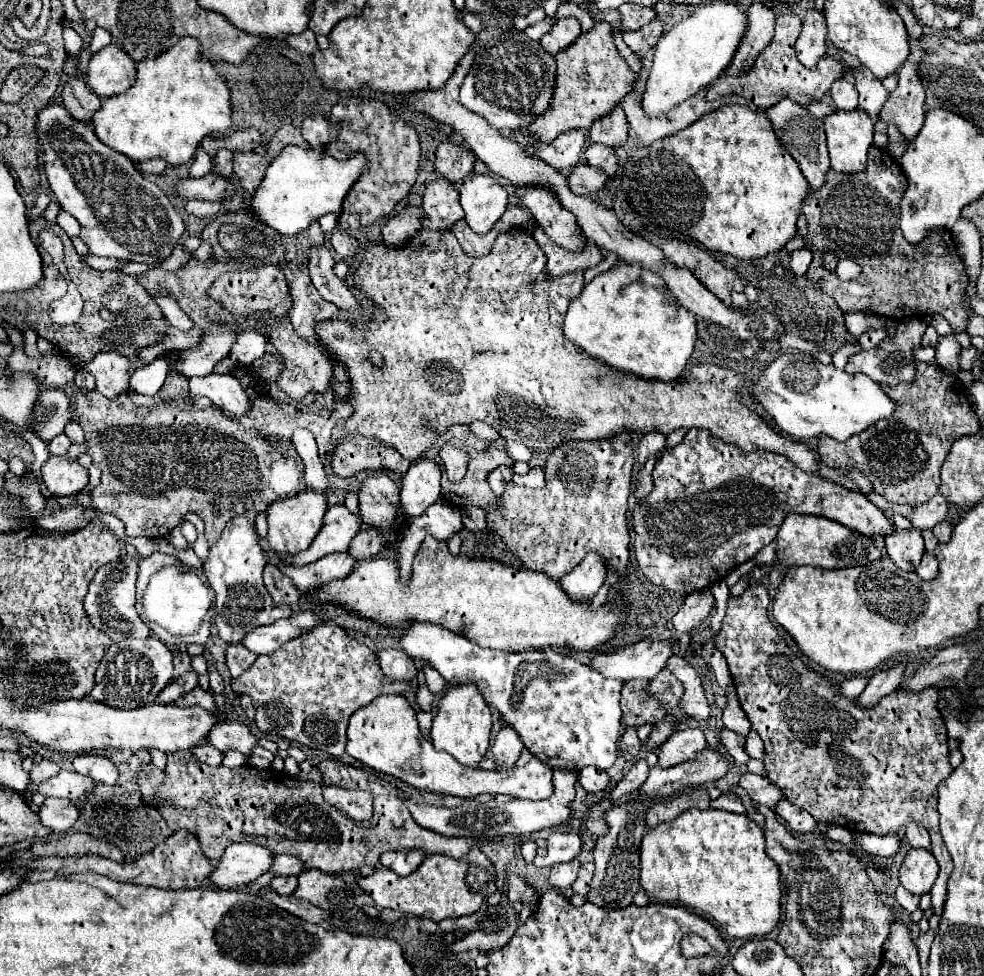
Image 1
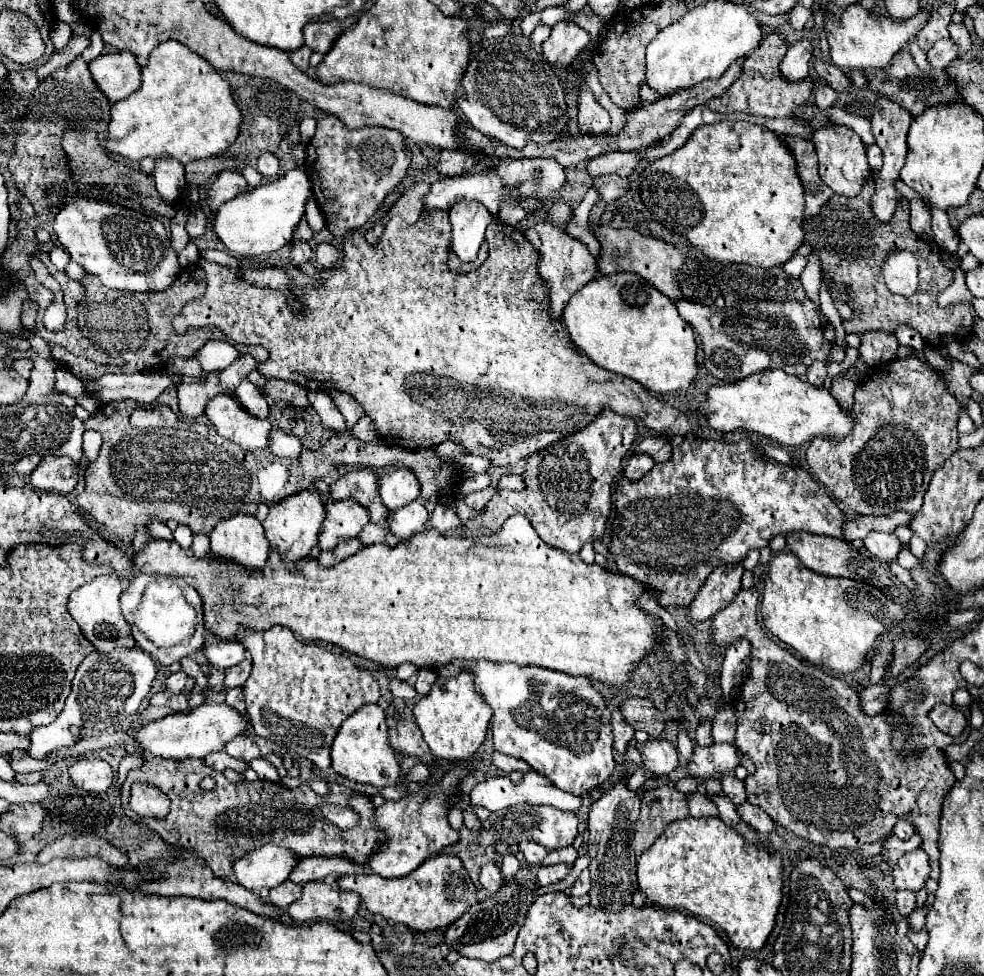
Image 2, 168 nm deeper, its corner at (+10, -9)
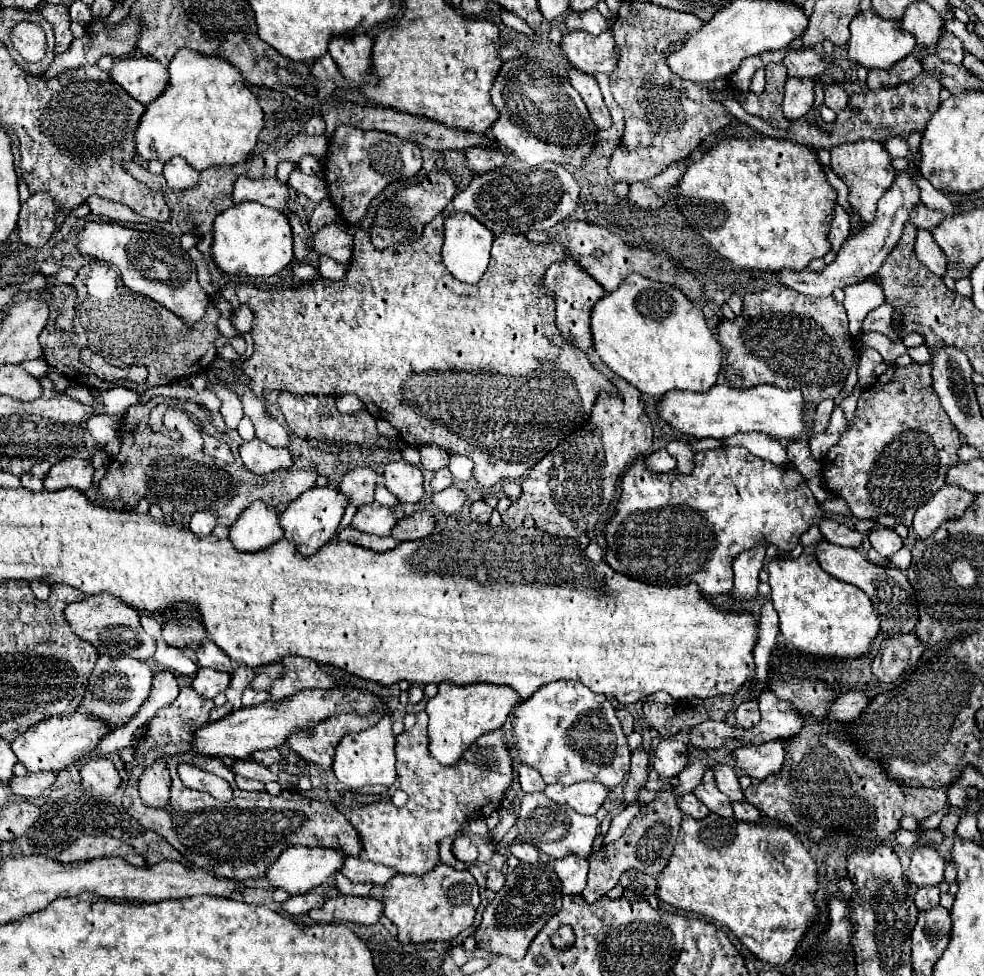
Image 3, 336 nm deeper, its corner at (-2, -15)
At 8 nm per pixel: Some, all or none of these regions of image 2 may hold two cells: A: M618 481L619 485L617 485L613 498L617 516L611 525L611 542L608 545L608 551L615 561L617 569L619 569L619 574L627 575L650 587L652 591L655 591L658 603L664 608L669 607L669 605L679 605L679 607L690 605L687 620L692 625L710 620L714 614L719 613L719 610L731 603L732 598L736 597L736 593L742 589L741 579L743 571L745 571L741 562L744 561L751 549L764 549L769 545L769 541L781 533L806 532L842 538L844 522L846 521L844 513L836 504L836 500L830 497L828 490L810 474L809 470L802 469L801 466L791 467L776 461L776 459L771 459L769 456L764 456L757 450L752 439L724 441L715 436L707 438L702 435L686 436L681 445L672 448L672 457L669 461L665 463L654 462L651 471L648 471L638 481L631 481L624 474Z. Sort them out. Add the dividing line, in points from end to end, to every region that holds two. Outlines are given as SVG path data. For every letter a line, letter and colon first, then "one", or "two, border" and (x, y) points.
A: two, border (740, 562), (720, 564), (716, 567), (695, 593), (690, 604)

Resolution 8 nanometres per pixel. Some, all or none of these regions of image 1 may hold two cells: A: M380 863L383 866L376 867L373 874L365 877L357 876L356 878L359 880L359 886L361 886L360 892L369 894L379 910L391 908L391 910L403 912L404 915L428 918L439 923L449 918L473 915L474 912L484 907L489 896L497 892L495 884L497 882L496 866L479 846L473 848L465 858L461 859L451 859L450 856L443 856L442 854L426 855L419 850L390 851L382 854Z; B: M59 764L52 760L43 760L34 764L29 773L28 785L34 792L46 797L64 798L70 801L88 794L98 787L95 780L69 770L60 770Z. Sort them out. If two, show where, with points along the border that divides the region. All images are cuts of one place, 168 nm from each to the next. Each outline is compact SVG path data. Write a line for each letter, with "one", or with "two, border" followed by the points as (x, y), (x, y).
A: two, border (426, 855), (416, 868), (406, 875), (401, 875), (385, 865), (383, 866)
B: two, border (60, 771), (47, 779), (34, 788)

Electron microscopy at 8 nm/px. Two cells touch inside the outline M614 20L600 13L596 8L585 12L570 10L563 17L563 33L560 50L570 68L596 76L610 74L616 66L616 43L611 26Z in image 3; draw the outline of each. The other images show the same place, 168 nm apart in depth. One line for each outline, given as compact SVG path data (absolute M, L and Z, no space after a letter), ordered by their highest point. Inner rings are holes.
M596 8L585 12L575 12L570 10L563 17L563 31L587 31L591 35L597 36L607 30L611 30L614 20L600 13Z
M612 30L597 36L587 31L563 31L560 50L570 68L592 76L610 74L616 66L616 43Z

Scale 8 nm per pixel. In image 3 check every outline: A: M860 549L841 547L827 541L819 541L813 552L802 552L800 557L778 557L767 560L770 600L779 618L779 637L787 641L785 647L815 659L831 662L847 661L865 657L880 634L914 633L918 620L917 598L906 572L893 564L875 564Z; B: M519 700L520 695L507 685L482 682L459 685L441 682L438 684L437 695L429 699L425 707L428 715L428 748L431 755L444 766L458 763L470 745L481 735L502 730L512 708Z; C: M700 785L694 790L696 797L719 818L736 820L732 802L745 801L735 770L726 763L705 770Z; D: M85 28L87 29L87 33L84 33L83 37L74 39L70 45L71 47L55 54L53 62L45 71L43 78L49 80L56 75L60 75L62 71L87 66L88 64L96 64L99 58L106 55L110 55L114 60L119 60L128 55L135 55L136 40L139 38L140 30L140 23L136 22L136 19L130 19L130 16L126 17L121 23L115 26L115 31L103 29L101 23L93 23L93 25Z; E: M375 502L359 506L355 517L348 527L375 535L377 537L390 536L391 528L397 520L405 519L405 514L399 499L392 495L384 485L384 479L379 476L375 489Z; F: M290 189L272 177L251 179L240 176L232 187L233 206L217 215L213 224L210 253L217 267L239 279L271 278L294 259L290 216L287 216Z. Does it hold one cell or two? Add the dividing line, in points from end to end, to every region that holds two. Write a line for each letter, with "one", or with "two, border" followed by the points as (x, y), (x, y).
A: two, border (812, 552), (825, 571), (840, 580), (855, 584), (870, 598), (879, 620), (880, 633)
B: one
C: two, border (712, 769), (714, 784), (731, 802)
D: one
E: two, border (375, 502), (387, 506), (398, 519)
F: two, border (233, 204), (244, 200), (254, 200), (261, 204), (286, 211)

